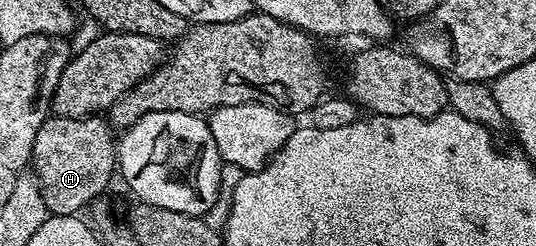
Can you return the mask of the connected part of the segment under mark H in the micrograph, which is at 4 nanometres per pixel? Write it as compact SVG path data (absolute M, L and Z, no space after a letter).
M57 116L47 117L44 124L40 124L40 132L36 132L36 144L32 148L32 173L38 180L38 187L40 192L44 196L44 204L46 205L47 211L51 215L56 214L73 214L77 215L78 210L85 208L89 202L94 202L106 189L110 186L110 181L116 178L116 134L112 129L109 121L102 116L89 116L86 118L59 118Z

